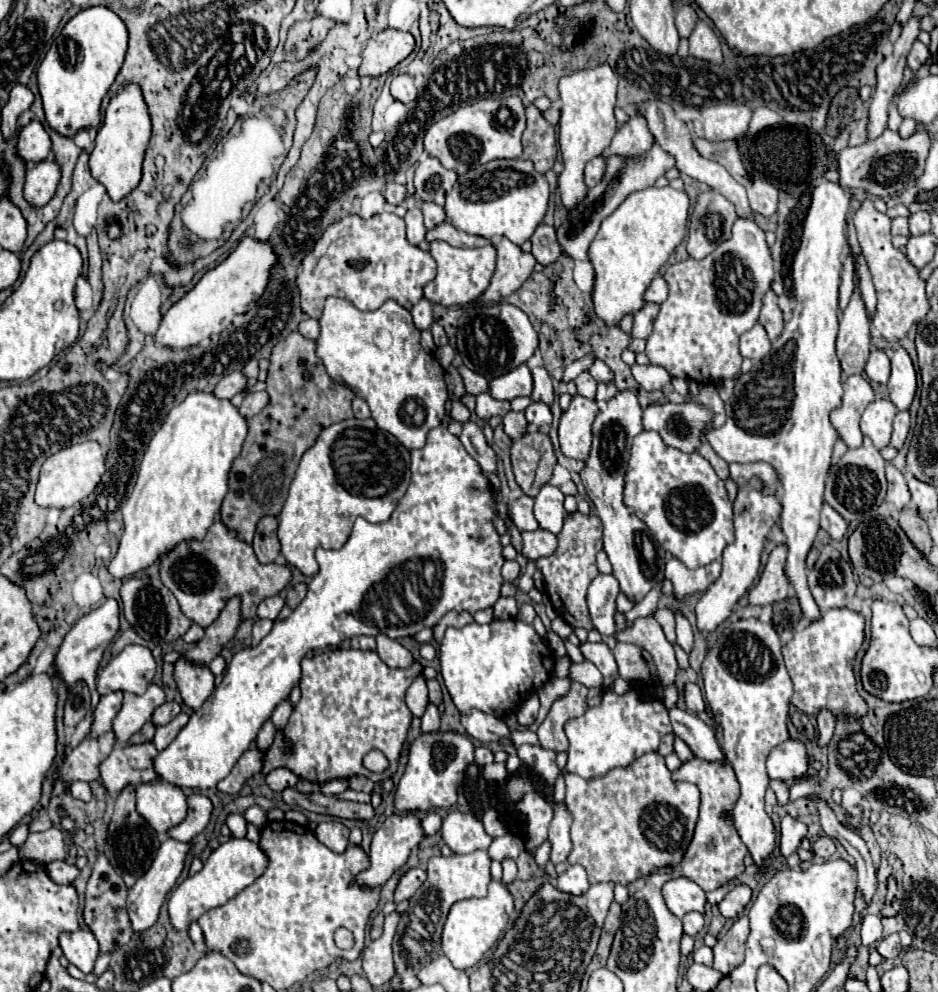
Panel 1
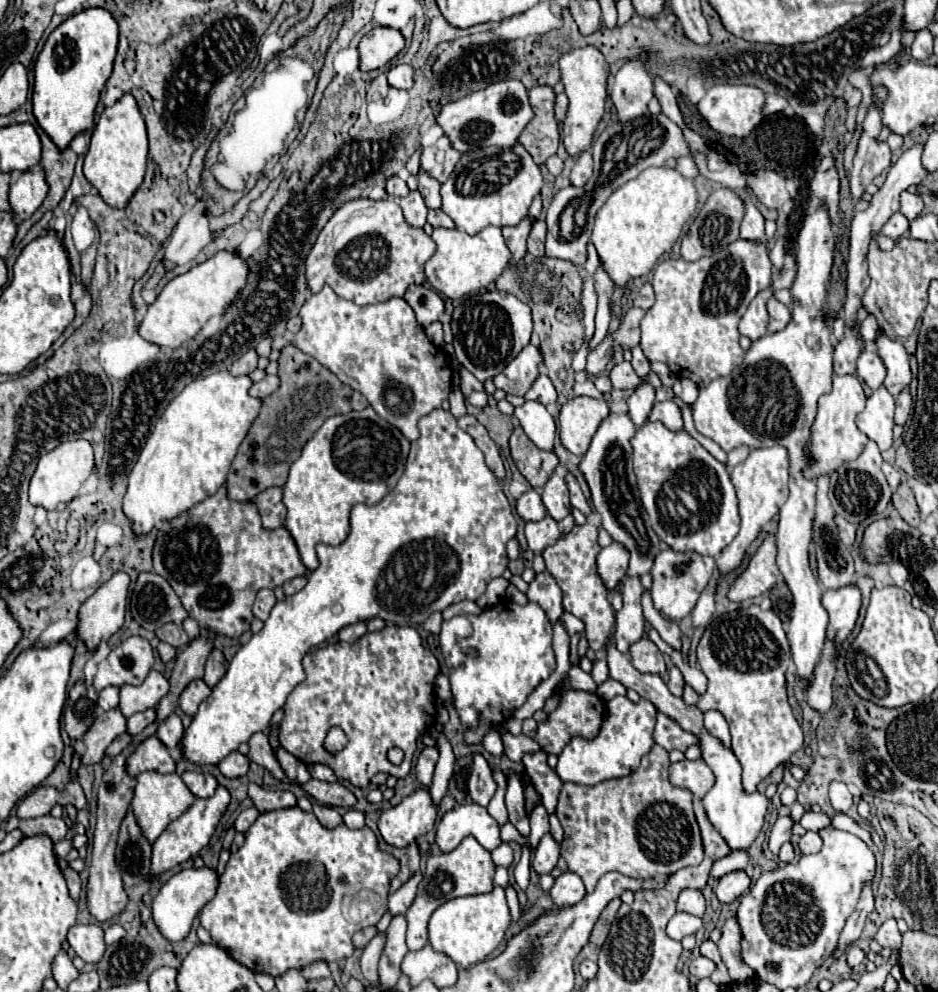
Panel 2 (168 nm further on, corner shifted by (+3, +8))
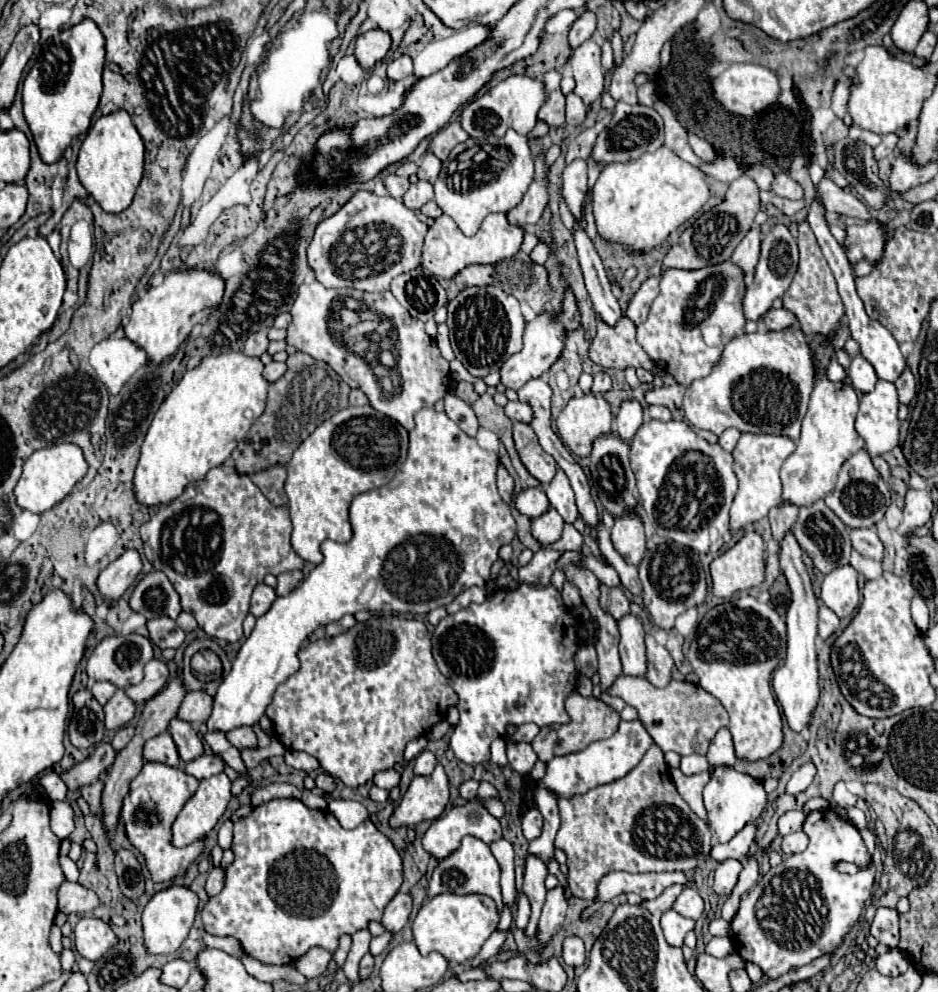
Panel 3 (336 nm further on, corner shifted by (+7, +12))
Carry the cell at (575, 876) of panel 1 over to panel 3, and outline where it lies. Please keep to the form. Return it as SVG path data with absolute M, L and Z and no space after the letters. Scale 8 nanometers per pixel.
M559 884L551 890L547 890L547 900L543 906L543 914L539 918L539 938L541 942L551 940L551 936L561 928L565 914L567 914L567 896L565 896L565 888Z

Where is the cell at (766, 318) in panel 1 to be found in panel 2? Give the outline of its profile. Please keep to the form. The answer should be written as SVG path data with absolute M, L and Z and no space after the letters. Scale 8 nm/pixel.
M777 298L769 300L767 310L769 310L769 332L779 332L779 330L783 330L789 324L791 312Z

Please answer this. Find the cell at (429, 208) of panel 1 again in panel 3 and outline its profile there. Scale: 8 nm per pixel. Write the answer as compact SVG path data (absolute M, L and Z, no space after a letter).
M427 152L427 154L423 156L423 160L421 160L421 166L419 166L419 170L417 170L417 176L419 176L421 180L429 182L429 184L435 184L437 176L439 176L439 170L441 170L441 162L439 162L431 152Z

